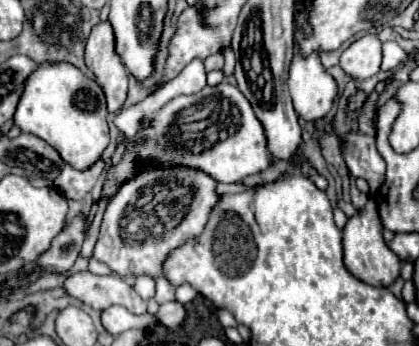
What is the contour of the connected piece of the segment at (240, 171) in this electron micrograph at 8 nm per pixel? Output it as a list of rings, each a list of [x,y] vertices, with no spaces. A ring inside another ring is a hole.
[[[227,81],[217,87],[205,87],[195,95],[181,95],[171,99],[159,109],[137,135],[129,137],[125,143],[125,153],[119,163],[107,169],[101,197],[111,199],[117,193],[117,185],[123,185],[137,173],[133,157],[129,153],[141,153],[145,161],[161,161],[161,165],[185,165],[187,169],[201,169],[209,173],[219,183],[235,183],[247,175],[259,173],[269,167],[271,155],[265,143],[265,131],[259,119],[255,117],[249,101],[243,93],[229,85]],[[141,141],[141,145],[137,145]]]

